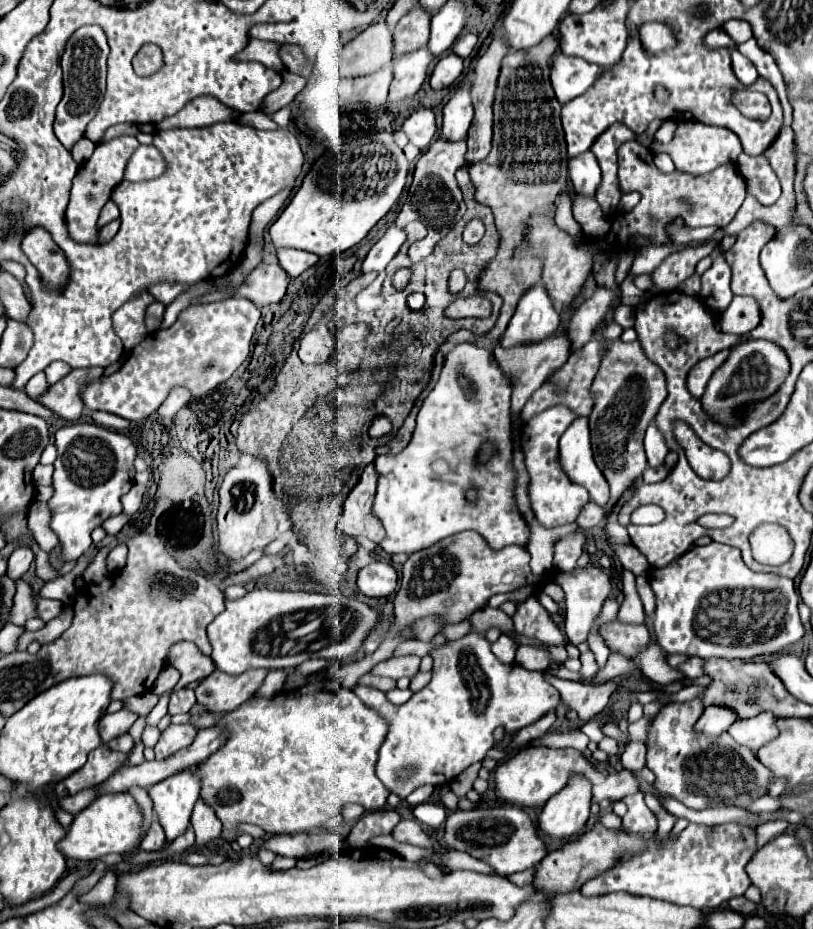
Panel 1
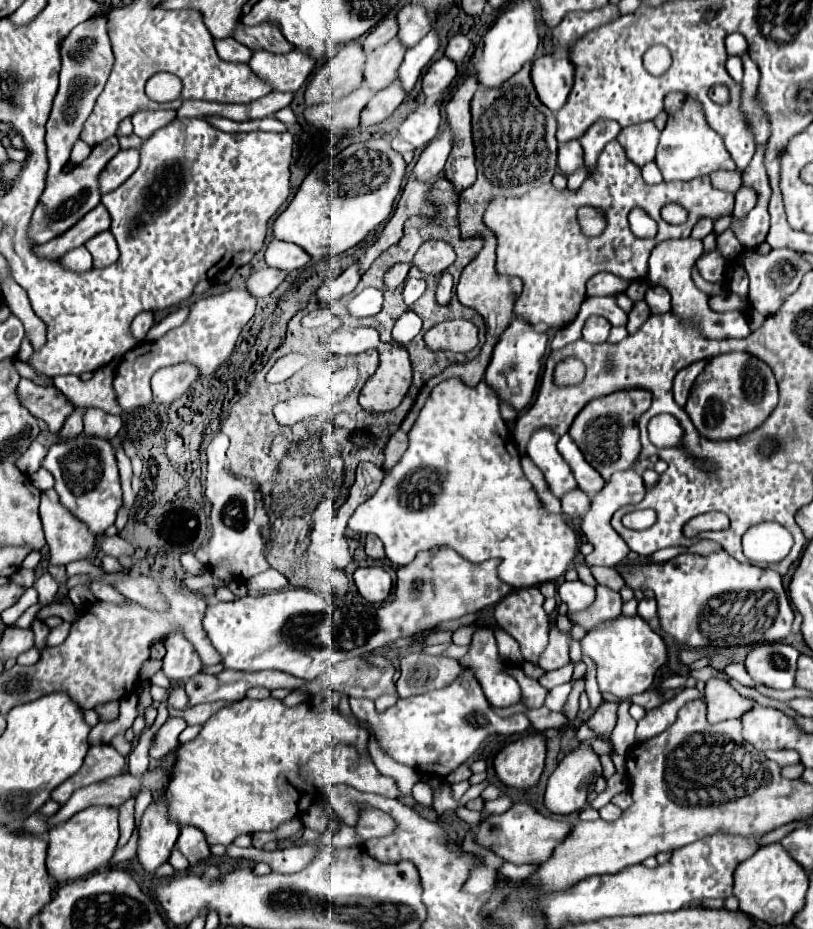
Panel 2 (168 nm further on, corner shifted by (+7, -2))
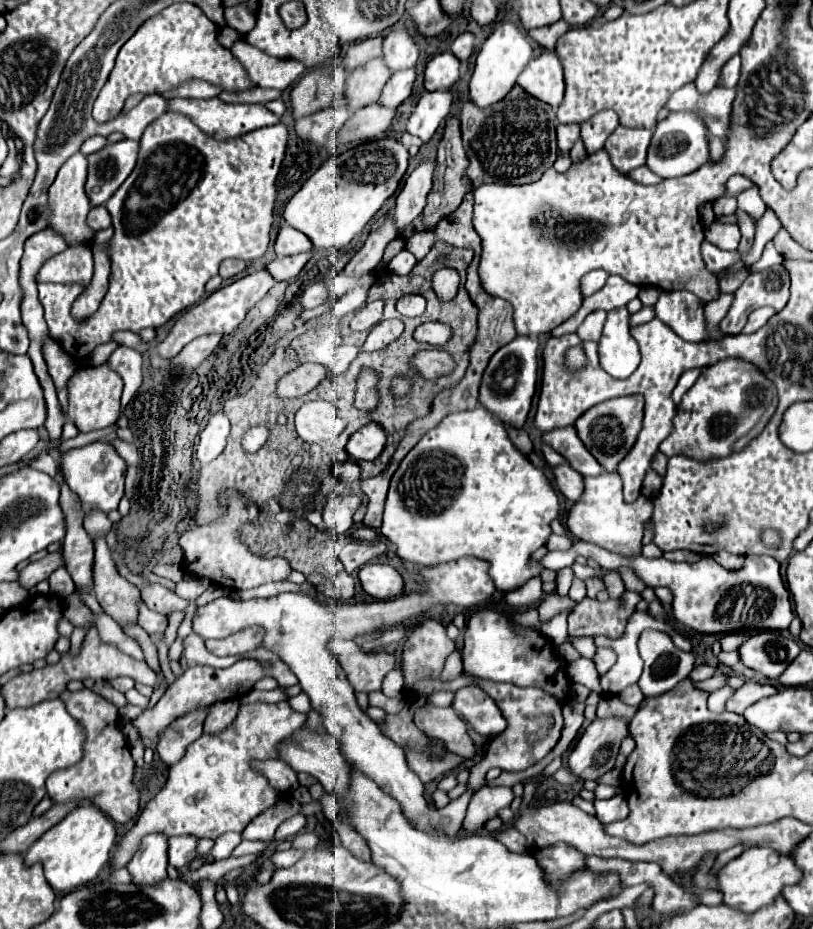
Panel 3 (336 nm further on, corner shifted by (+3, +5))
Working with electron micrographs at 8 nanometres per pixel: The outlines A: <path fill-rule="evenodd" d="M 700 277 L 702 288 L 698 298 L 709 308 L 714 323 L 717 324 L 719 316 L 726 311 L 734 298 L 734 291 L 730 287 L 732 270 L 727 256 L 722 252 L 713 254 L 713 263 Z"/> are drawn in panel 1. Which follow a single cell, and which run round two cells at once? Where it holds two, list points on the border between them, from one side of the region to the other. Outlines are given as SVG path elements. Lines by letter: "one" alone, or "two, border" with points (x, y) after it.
A: one

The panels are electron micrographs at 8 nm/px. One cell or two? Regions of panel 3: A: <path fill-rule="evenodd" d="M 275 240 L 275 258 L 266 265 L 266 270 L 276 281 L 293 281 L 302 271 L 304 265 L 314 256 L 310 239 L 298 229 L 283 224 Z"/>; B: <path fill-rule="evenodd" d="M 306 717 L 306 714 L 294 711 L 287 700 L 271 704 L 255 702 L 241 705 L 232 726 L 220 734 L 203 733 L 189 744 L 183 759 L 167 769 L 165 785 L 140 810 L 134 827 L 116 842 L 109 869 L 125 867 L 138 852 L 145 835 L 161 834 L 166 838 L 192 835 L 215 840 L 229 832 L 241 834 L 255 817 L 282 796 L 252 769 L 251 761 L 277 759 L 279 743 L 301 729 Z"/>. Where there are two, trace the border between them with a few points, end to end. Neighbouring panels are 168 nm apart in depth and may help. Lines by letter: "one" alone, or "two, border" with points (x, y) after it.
A: two, border (311, 249), (294, 254), (277, 257)
B: one

